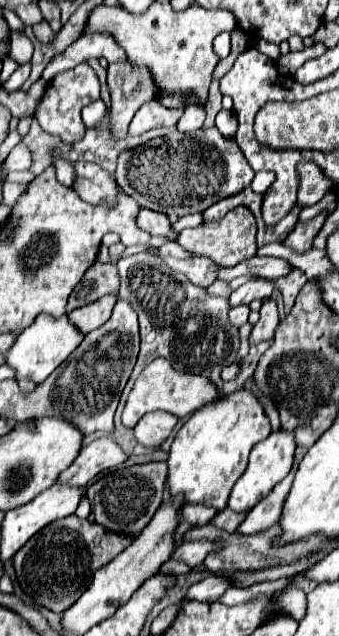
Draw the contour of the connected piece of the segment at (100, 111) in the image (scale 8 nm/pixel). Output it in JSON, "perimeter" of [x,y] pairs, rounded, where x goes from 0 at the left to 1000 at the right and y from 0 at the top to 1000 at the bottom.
{"perimeter":[[[289,154],[271,164],[260,164],[260,167],[242,170],[242,189],[248,189],[248,195],[260,201],[277,201],[283,204],[295,198],[295,192],[307,189],[313,176],[319,176],[319,167],[307,164],[301,154]]]}

